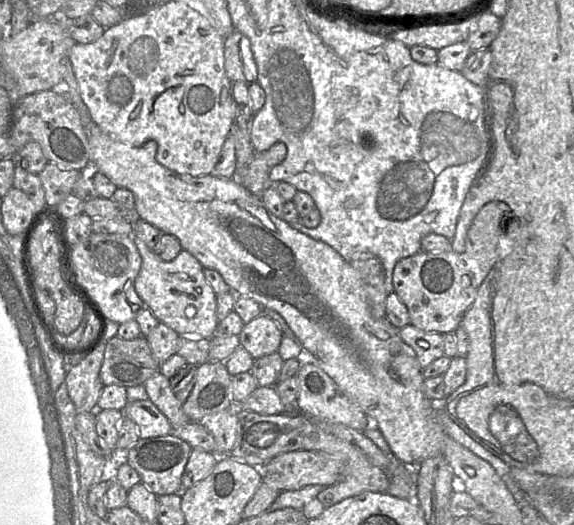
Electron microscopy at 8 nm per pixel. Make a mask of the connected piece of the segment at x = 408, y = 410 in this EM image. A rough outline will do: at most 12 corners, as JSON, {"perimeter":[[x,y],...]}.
{"perimeter":[[85,124],[90,165],[274,310],[414,469],[446,435],[358,272],[237,180]]}

